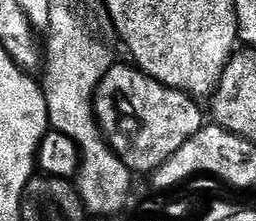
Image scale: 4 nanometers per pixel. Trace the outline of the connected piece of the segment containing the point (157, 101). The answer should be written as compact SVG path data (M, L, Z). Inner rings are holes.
M115 62L108 73L104 73L94 94L94 115L102 136L131 173L153 173L204 126L204 119L195 96L172 89L126 63Z

